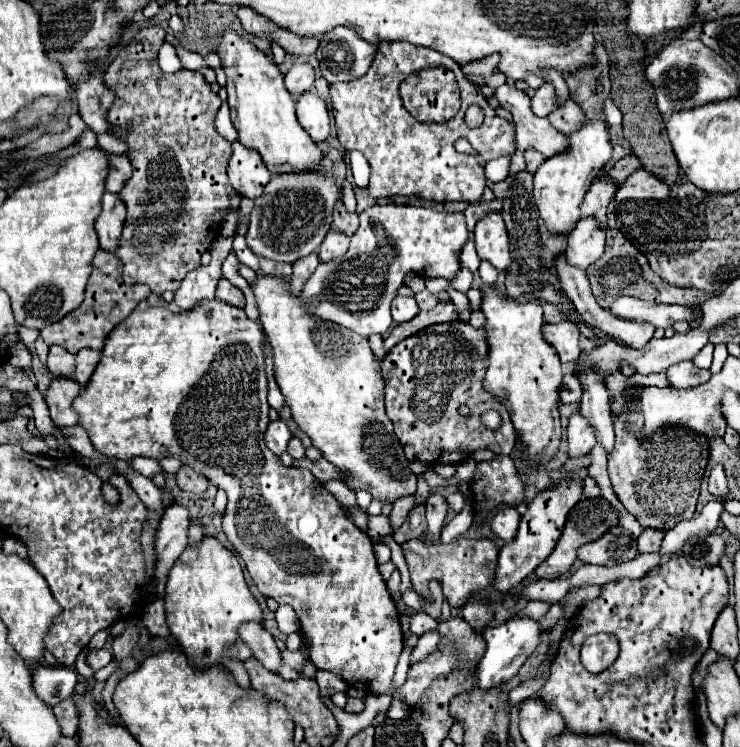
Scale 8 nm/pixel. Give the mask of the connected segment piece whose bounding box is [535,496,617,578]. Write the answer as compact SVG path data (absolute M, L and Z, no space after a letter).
M581 498L569 512L563 534L557 542L557 546L553 548L553 552L547 556L547 560L543 560L537 568L535 568L535 576L537 578L551 578L551 576L561 576L563 572L567 572L571 568L571 564L575 562L575 552L579 546L597 540L603 532L607 532L607 528L617 524L617 514L611 510L611 504L605 498Z

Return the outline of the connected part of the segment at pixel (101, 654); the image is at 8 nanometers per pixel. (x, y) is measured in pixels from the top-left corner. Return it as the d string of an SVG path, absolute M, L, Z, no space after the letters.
M95 650L87 656L87 664L93 668L93 670L99 670L99 668L105 668L109 662L113 660L113 654L107 652L107 650Z

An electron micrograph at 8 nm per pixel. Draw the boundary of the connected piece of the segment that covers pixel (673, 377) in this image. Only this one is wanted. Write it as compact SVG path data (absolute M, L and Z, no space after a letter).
M685 362L685 366L667 368L667 382L671 388L691 388L707 382L711 376L709 370L699 370L693 362Z

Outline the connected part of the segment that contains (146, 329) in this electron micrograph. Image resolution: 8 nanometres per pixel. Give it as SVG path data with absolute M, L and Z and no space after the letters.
M217 298L213 300L201 300L195 308L185 310L181 314L173 314L167 308L161 306L149 306L143 312L139 308L135 308L127 320L123 320L113 332L111 336L107 336L107 344L101 352L101 362L95 370L95 376L91 376L87 388L81 392L79 398L75 398L75 410L79 412L79 424L89 432L89 438L95 446L97 452L105 454L105 456L113 456L113 458L121 458L121 460L131 460L133 456L145 456L145 458L167 458L173 456L177 460L181 460L183 464L191 466L195 472L201 472L209 484L221 488L227 492L227 510L223 514L223 532L229 540L229 544L237 550L237 554L243 558L247 572L253 580L253 584L257 586L257 590L263 596L271 596L273 600L277 600L279 604L289 604L299 618L301 624L301 636L303 642L307 646L309 652L309 660L313 662L313 666L317 670L327 670L333 672L337 676L341 676L349 686L359 688L367 694L389 694L393 698L403 700L409 708L413 708L421 696L425 694L425 690L431 686L433 680L437 678L445 678L449 674L455 672L455 666L459 664L459 654L455 644L449 638L441 638L441 642L437 644L437 648L429 654L429 658L425 658L423 662L415 662L411 664L409 672L407 672L407 680L403 686L395 686L393 682L393 674L395 674L395 666L399 660L399 654L403 650L403 632L401 632L401 622L399 622L399 614L397 614L397 606L385 586L383 576L377 570L377 562L373 556L373 542L367 536L367 532L363 532L361 528L357 528L351 520L351 516L347 514L347 510L335 500L335 496L331 492L325 490L325 486L309 472L303 468L295 468L295 466L283 466L279 456L275 456L267 444L265 444L265 430L269 426L269 404L267 404L267 374L265 374L265 356L263 356L263 330L259 328L259 324L251 318L247 318L243 308L231 306L227 302L221 302Z

